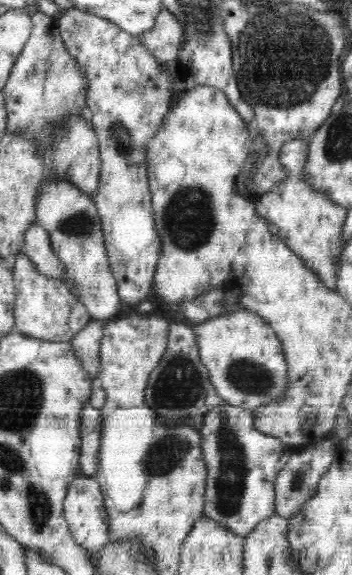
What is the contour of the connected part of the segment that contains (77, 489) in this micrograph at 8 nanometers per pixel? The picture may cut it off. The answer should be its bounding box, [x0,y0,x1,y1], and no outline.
[64,475,109,554]

